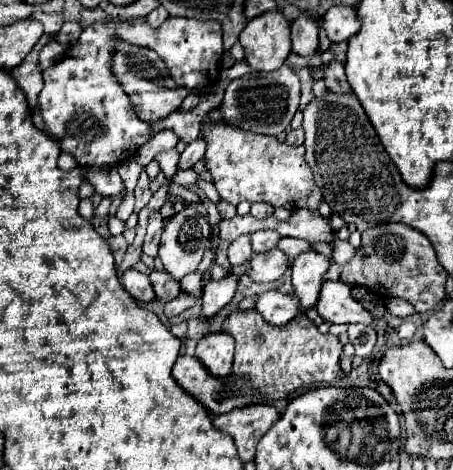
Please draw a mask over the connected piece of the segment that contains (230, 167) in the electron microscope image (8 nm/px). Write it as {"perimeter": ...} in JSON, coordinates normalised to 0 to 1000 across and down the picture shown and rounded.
{"perimeter":[[[490,262],[468,266],[446,291],[459,300],[450,330],[455,360],[468,368],[472,398],[499,432],[525,436],[530,428],[587,428],[605,440],[627,440],[640,453],[653,445],[702,449],[711,411],[671,343],[671,313],[645,313],[618,304],[609,291],[565,287]]]}

